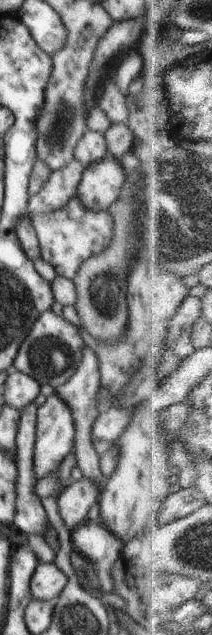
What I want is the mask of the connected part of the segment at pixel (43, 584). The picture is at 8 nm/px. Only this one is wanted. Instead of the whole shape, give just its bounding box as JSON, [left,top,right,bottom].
[30,562,68,603]

